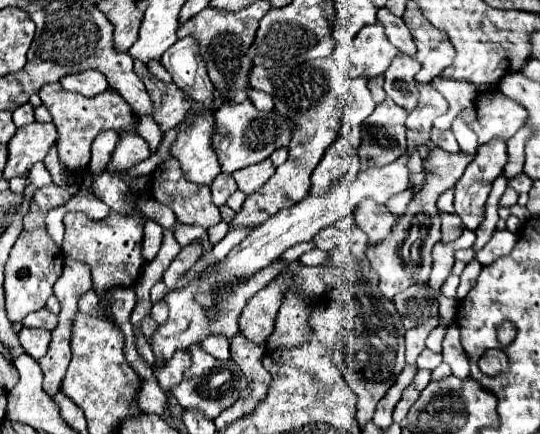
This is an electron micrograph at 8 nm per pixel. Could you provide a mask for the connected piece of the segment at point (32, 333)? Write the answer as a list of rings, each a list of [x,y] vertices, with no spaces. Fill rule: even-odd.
[[[22,327],[22,331],[18,333],[18,337],[20,337],[20,343],[22,343],[24,351],[26,351],[30,357],[40,359],[40,357],[46,355],[48,343],[50,343],[50,331]]]

